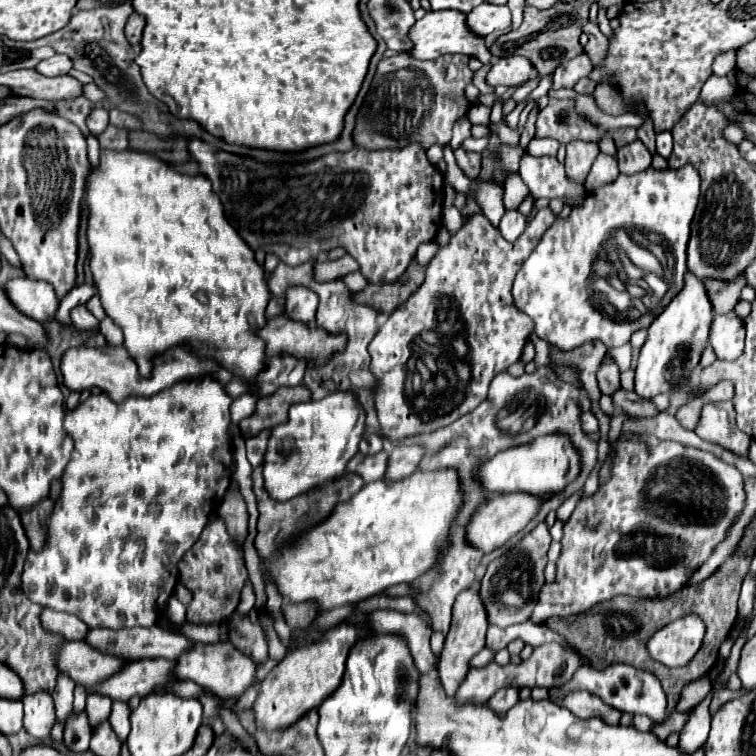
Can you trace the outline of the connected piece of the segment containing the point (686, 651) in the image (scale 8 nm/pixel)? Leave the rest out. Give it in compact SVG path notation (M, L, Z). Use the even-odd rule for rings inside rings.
M684 616L654 632L646 648L652 660L668 668L682 668L700 650L704 632L706 626L698 616Z

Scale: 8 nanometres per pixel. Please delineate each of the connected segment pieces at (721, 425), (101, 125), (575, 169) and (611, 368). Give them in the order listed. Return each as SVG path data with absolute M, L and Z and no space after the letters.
M710 402L704 404L700 410L700 420L694 428L694 432L712 444L718 444L734 454L748 454L750 436L742 434L742 430L736 428L734 420L734 406L730 402Z
M96 106L92 112L90 112L90 116L88 116L88 120L86 120L86 126L88 126L88 130L90 130L90 134L102 134L102 130L106 130L106 126L108 126L108 112L104 110L104 108L100 108L100 106Z
M570 142L566 144L566 178L578 184L584 184L592 162L596 160L596 156L600 154L598 146L594 146L592 142Z
M606 358L602 362L600 370L598 370L598 384L600 384L602 394L612 396L620 388L620 378L618 376L620 376L620 370L616 368L616 364L610 358Z

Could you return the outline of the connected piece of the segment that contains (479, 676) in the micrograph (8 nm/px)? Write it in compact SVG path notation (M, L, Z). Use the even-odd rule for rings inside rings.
M548 642L548 644L538 646L532 652L532 656L522 664L500 666L496 662L490 662L484 668L472 668L466 674L462 686L456 690L456 698L458 698L458 702L488 702L494 696L494 692L498 692L500 688L506 688L506 686L516 686L516 688L538 686L538 688L546 688L546 690L562 688L580 666L582 666L582 660L572 648L566 648L558 642Z

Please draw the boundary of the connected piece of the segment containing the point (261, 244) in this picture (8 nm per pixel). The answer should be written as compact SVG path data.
M190 142L190 154L198 162L198 172L212 182L212 192L220 198L228 222L236 228L236 232L242 236L242 240L252 250L262 248L266 254L268 252L276 254L288 266L298 266L302 262L308 262L310 258L318 258L318 254L326 254L328 250L332 250L336 246L346 246L348 254L360 264L360 272L364 274L364 278L370 284L390 284L390 282L394 282L396 278L400 278L404 274L406 266L414 260L418 246L422 242L430 242L430 238L436 238L438 224L440 224L440 228L442 227L444 175L436 166L432 166L428 162L426 150L422 146L418 146L416 142L410 142L404 148L394 148L394 150L366 150L366 148L356 146L350 152L344 152L344 154L334 152L330 156L320 158L320 160L314 160L314 162L308 162L308 164L298 164L298 166L292 166L292 164L262 164L262 162L256 162L252 158L244 158L244 156L234 156L234 154L226 154L226 152L212 152L210 146L206 146L204 142Z

